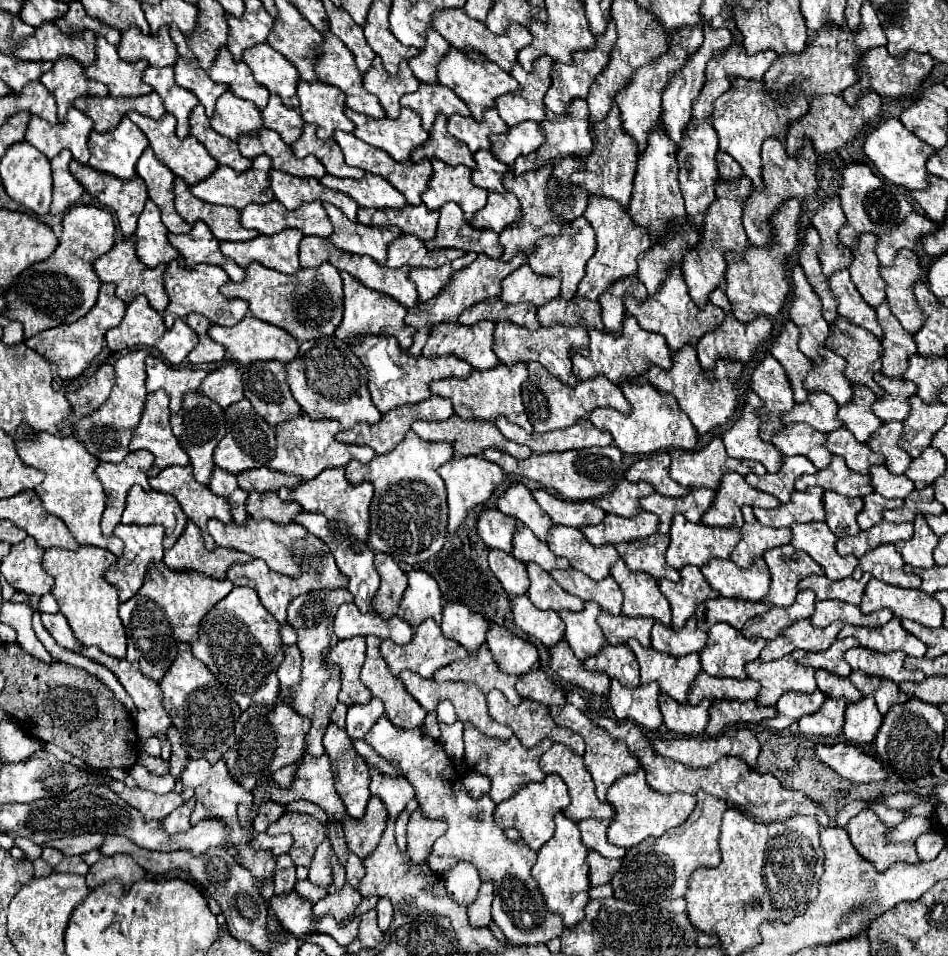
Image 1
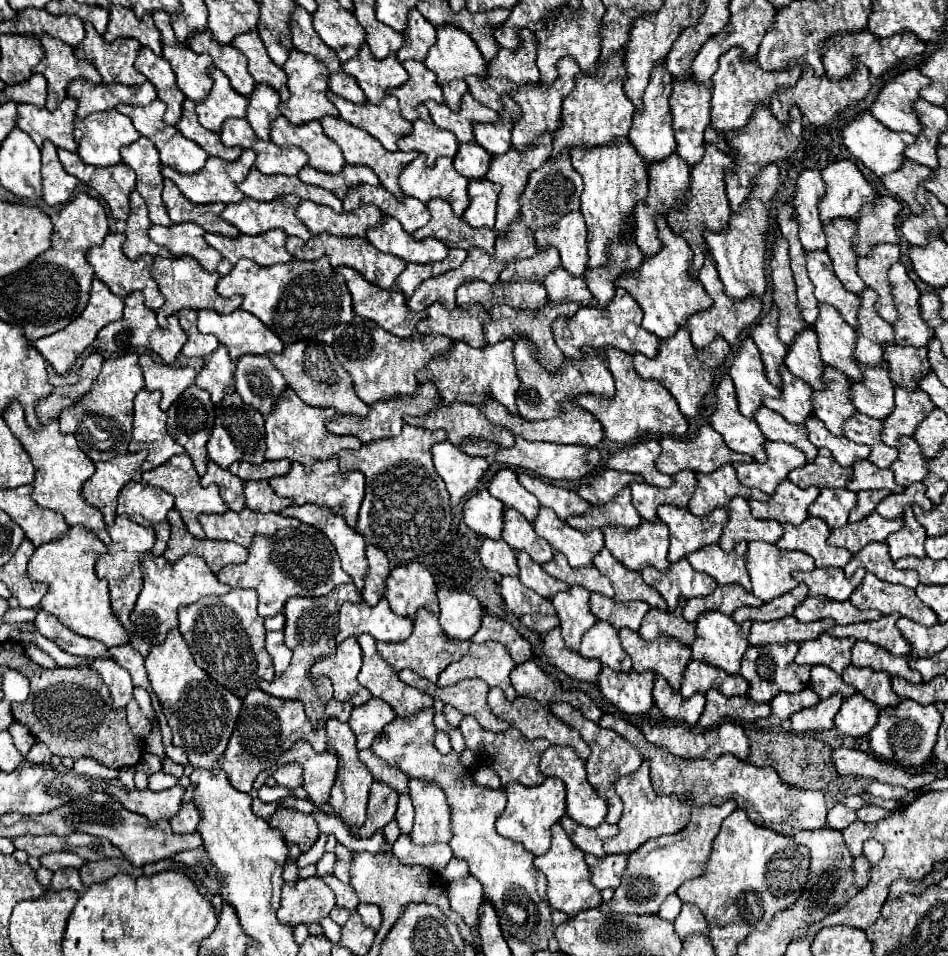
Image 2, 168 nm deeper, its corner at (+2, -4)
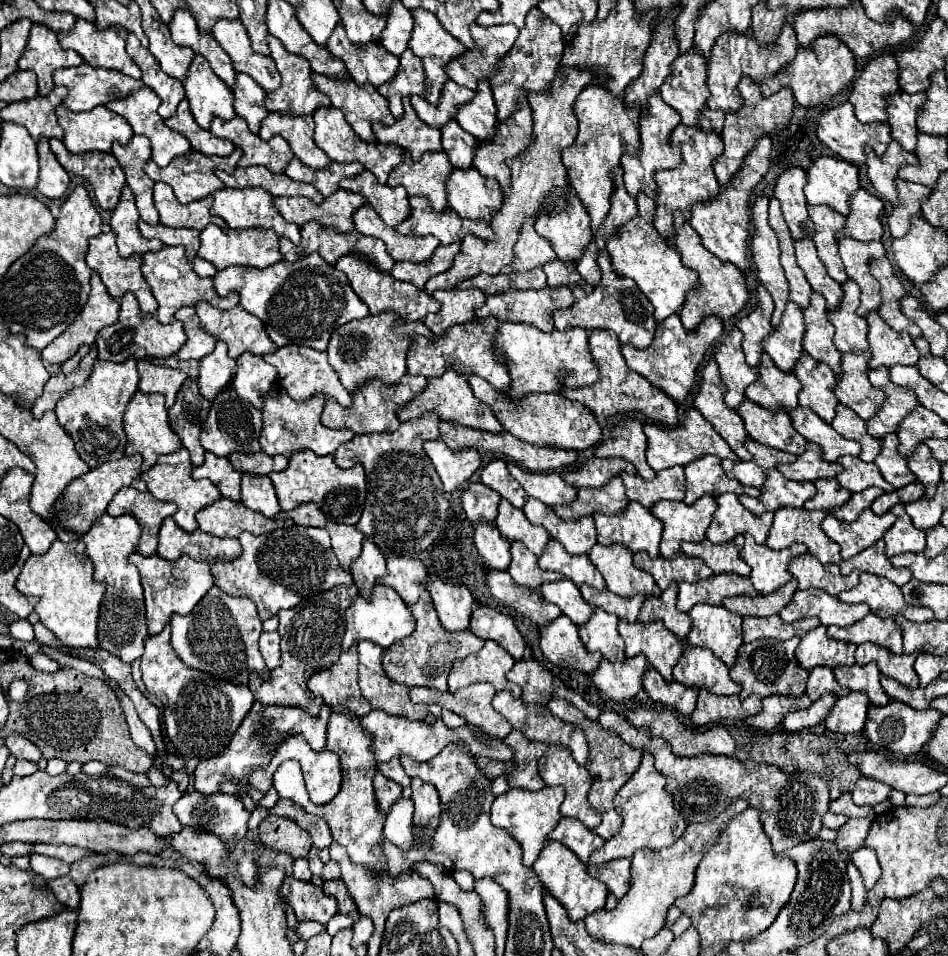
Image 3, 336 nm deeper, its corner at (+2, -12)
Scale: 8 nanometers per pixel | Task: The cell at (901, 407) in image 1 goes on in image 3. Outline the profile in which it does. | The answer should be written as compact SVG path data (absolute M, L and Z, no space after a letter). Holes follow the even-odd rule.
M844 353L842 355L842 369L844 373L838 377L838 385L834 389L838 401L856 415L860 415L864 421L872 419L876 411L884 405L884 391L872 387L868 379L868 355L852 355Z

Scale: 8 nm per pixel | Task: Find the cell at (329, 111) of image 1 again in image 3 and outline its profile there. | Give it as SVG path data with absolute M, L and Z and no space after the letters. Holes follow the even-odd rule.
M268 37L268 47L272 51L272 59L276 63L276 69L280 71L282 75L282 85L278 91L270 93L268 95L268 101L266 101L266 107L270 113L284 113L284 115L312 115L316 109L320 107L330 107L330 99L320 93L316 89L316 85L312 83L312 69L310 69L310 63L300 57L300 55L292 55L290 51L284 51L284 45L280 43L280 39L276 37Z

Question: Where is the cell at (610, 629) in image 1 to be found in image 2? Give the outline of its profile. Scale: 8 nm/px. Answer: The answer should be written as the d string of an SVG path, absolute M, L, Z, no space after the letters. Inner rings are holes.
M590 593L590 609L596 615L596 619L608 621L618 629L628 627L632 631L638 631L648 607L650 605L644 603L644 601L618 603L618 601L614 601L614 599L606 597L606 595Z

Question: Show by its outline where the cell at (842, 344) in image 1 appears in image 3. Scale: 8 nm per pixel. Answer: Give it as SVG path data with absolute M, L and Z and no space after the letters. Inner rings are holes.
M812 295L810 307L804 309L806 321L806 335L804 335L804 349L816 361L824 361L836 375L842 375L840 367L840 351L834 347L834 327L828 323L826 317L826 301L822 295Z

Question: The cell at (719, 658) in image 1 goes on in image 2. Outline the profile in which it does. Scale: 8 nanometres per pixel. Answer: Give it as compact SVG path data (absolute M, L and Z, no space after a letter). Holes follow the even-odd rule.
M706 611L696 619L696 639L692 641L692 659L696 661L706 661L714 667L720 667L732 675L740 671L740 659L744 651L748 649L748 631L752 623L746 621L742 625L736 625L730 615L724 615L720 611Z

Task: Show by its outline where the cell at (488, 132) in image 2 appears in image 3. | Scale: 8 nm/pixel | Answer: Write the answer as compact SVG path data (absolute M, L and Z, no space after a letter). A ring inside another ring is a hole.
M480 81L476 97L458 109L458 125L476 137L476 141L486 143L496 135L496 103L488 81Z

